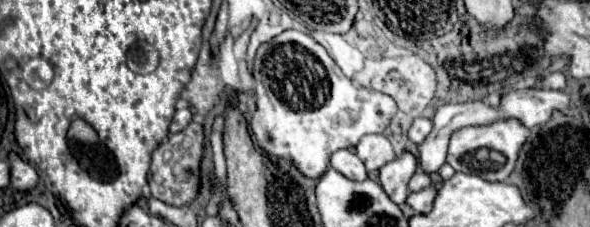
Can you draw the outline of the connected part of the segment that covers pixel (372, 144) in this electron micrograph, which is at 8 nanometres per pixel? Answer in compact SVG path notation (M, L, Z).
M363 135L355 151L369 173L381 169L385 163L395 159L395 151L385 135Z

